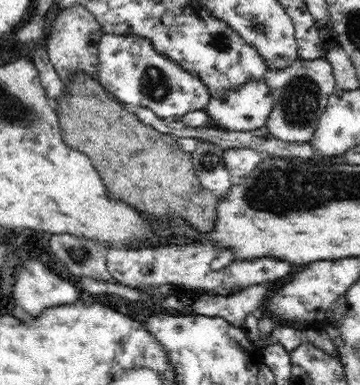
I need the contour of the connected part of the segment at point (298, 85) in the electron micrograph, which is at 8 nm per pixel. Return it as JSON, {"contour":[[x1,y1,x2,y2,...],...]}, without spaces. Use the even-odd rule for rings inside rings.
{"contour":[[325,58,318,60,299,59,282,70,268,69,264,72,264,82,271,88,274,106,265,127,283,141,309,142,318,128,318,123,324,114,328,98,337,88,334,80,332,63]]}

